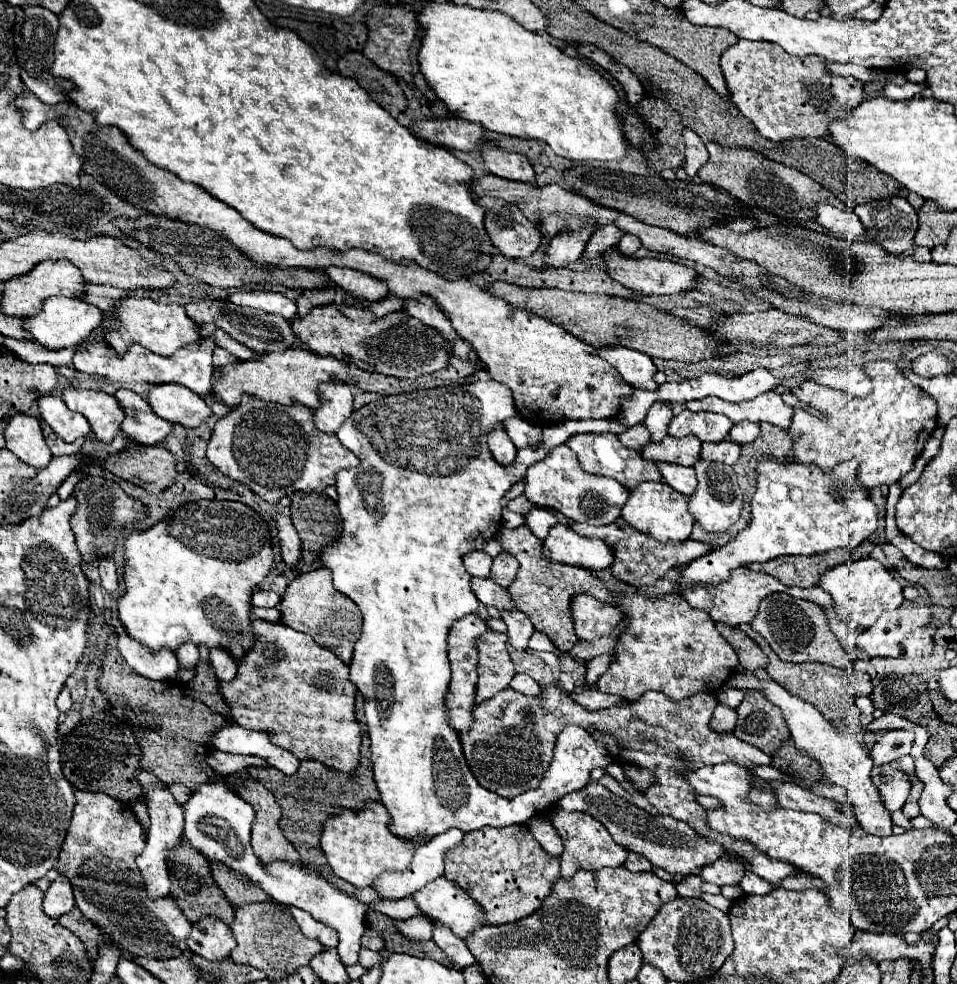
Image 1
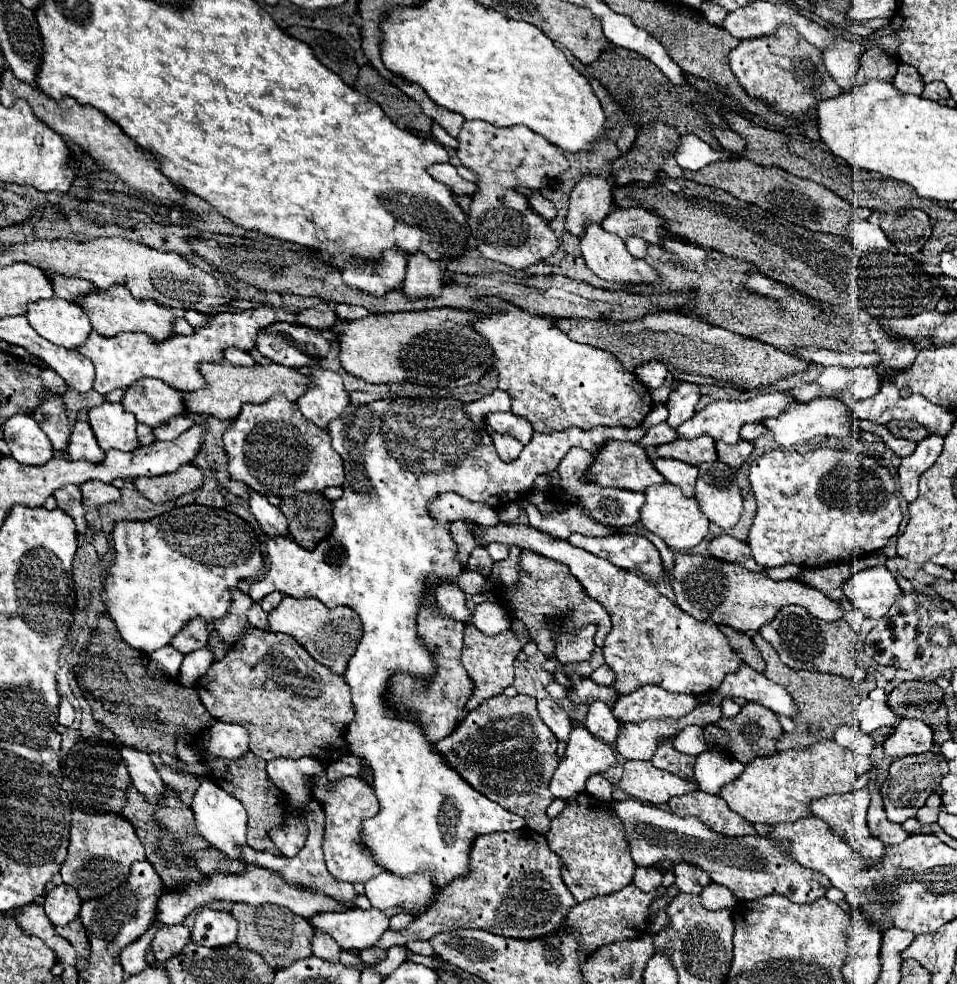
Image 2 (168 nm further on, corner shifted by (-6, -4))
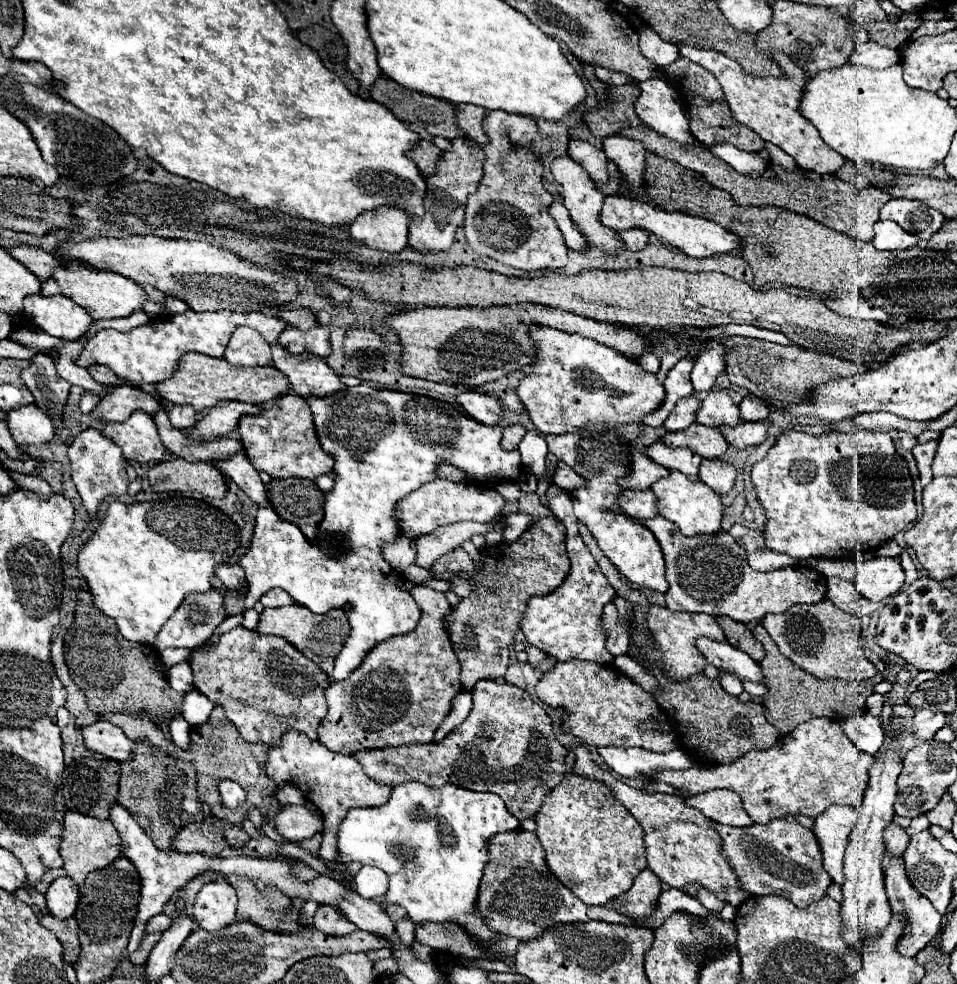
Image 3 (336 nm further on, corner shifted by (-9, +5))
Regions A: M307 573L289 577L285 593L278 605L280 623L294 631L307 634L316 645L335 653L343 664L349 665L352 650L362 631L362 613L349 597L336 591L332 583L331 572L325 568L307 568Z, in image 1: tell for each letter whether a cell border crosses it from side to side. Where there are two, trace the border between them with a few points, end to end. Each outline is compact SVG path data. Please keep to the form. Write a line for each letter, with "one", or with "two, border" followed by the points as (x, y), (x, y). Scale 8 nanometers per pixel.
A: one

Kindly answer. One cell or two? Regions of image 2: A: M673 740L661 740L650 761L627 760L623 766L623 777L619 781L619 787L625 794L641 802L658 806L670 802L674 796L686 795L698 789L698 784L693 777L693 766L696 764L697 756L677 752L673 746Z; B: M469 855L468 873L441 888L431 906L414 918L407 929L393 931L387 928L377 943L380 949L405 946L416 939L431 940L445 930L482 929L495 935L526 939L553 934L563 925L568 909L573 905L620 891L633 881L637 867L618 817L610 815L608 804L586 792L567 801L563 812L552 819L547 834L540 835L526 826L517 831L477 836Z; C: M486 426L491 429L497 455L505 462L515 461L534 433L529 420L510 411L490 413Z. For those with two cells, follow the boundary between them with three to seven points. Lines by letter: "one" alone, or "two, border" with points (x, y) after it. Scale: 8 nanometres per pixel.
A: two, border (652, 760), (652, 764), (656, 768), (668, 770), (693, 780)
B: two, border (545, 835), (548, 846), (561, 859), (561, 879), (568, 891), (578, 901)
C: two, border (491, 431), (510, 434), (524, 445)

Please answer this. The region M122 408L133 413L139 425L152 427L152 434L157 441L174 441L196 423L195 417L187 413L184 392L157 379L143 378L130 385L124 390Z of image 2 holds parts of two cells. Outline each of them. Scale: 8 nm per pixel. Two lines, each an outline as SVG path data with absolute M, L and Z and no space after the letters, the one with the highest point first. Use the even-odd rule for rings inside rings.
M143 378L124 390L122 408L133 413L139 425L147 425L152 427L152 430L156 429L157 426L164 425L165 422L169 422L170 419L187 413L184 392L171 387L164 381L152 378Z
M181 414L170 419L169 422L165 422L164 425L157 426L156 429L152 430L152 434L157 441L174 441L194 423L196 423L196 419L193 415Z

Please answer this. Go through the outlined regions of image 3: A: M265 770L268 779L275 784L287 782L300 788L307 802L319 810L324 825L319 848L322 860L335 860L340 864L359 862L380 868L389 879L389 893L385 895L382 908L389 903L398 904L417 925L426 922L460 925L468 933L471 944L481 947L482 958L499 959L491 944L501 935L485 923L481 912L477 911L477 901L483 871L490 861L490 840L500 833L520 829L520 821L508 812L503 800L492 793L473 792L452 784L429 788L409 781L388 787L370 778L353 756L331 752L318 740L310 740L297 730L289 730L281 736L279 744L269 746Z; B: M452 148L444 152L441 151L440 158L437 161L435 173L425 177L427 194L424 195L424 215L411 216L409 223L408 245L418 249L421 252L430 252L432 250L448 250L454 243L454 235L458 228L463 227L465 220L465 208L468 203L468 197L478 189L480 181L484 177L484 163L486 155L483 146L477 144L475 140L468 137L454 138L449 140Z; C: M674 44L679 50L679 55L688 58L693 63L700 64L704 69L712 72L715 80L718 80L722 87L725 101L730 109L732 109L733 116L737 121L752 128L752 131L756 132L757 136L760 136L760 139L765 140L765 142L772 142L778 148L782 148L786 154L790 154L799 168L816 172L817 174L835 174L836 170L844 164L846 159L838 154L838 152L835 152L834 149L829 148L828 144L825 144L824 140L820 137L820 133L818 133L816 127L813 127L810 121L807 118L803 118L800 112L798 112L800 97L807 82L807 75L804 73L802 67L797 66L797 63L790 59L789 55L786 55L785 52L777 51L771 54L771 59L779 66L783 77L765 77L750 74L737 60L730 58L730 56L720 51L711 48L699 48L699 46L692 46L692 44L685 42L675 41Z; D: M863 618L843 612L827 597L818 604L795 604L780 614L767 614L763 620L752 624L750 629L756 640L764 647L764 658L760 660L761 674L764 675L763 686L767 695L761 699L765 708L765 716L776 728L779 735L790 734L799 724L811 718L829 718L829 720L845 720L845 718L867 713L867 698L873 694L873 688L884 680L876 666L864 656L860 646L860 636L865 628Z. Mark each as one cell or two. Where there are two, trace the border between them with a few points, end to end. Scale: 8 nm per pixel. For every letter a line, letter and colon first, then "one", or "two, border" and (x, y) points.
A: two, border (392, 787), (384, 803), (377, 806), (353, 807), (345, 814), (335, 834), (335, 861)
B: one
C: one
D: two, border (760, 622), (784, 655), (816, 677), (859, 681), (875, 675)

